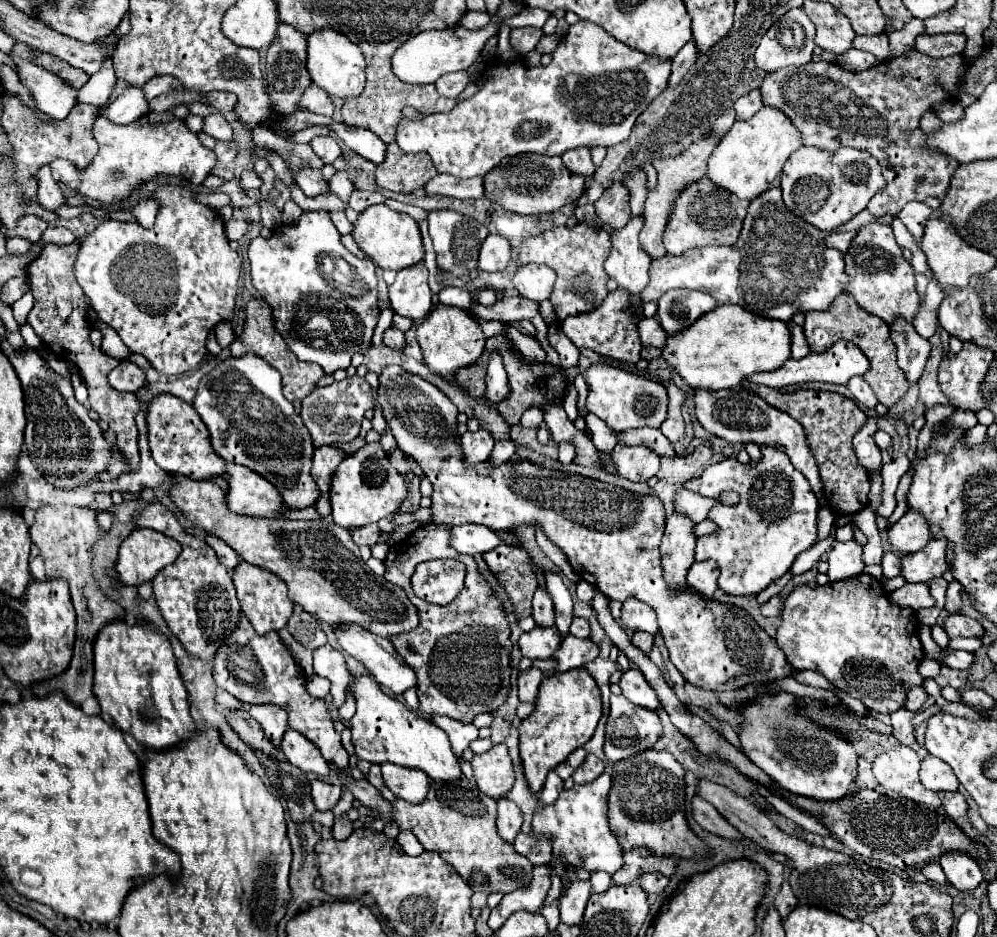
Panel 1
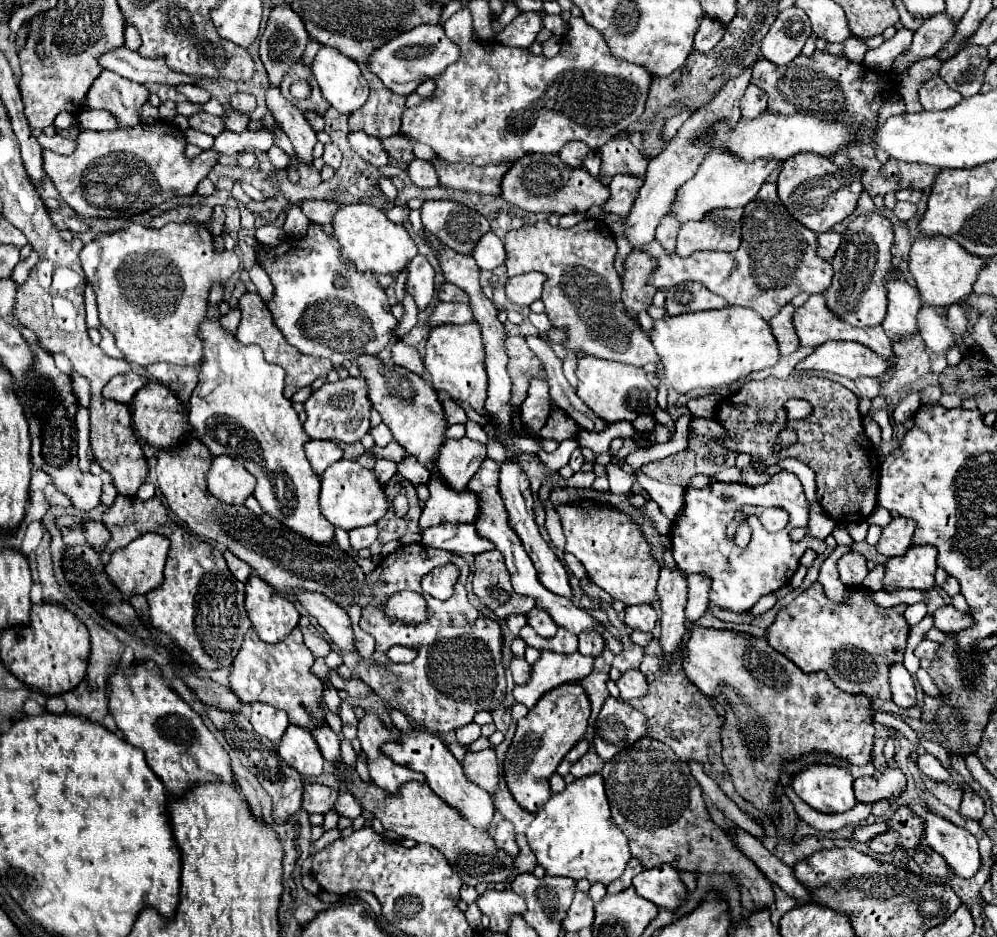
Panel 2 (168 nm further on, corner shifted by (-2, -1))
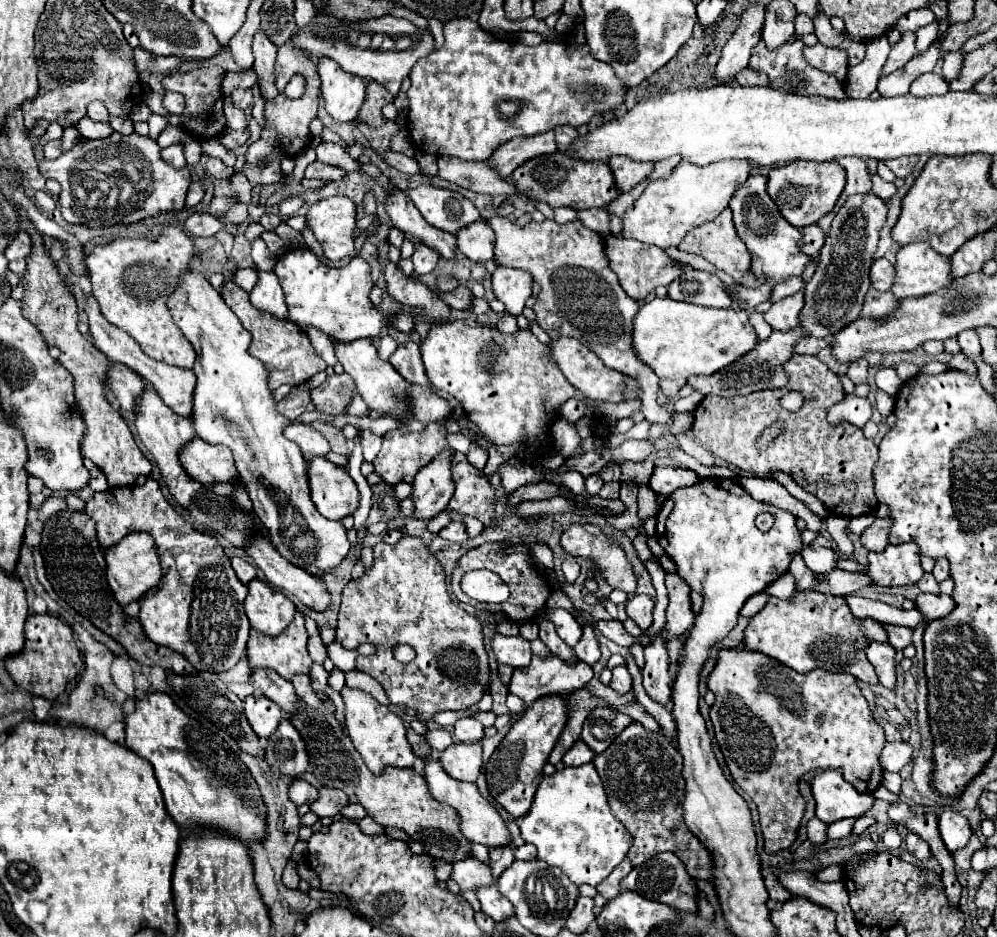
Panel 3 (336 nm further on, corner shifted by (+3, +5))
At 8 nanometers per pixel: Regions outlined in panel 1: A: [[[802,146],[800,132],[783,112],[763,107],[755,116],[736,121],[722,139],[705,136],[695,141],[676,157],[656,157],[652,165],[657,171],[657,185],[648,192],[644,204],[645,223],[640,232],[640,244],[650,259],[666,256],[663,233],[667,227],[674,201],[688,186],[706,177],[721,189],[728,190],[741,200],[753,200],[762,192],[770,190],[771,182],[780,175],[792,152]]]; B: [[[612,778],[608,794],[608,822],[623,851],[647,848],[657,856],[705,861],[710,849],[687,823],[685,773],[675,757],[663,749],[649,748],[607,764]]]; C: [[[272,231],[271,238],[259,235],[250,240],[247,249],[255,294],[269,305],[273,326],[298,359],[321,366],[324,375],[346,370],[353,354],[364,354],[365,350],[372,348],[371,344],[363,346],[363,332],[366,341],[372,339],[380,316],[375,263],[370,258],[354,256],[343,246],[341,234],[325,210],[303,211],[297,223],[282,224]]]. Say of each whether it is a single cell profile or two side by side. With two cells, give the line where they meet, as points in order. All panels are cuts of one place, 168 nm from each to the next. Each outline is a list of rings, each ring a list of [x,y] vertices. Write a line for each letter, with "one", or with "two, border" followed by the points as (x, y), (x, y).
A: two, border (720, 139), (707, 158), (704, 176)
B: one
C: one

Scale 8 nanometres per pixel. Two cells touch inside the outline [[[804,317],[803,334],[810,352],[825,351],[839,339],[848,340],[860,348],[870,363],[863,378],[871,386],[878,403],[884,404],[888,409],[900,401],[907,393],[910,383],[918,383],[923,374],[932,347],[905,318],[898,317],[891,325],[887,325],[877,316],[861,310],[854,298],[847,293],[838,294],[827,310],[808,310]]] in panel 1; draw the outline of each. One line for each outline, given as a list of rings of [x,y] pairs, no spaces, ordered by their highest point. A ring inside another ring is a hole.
[[[847,293],[838,294],[827,310],[808,310],[804,315],[803,334],[810,352],[822,352],[831,348],[834,342],[848,340],[858,346],[869,359],[870,368],[863,378],[871,386],[878,403],[892,408],[907,393],[910,383],[905,372],[898,364],[896,350],[891,341],[889,325],[877,316],[868,314],[857,305],[854,298]]]
[[[896,318],[896,321],[889,325],[889,332],[898,364],[905,372],[908,382],[918,383],[932,347],[905,318]]]

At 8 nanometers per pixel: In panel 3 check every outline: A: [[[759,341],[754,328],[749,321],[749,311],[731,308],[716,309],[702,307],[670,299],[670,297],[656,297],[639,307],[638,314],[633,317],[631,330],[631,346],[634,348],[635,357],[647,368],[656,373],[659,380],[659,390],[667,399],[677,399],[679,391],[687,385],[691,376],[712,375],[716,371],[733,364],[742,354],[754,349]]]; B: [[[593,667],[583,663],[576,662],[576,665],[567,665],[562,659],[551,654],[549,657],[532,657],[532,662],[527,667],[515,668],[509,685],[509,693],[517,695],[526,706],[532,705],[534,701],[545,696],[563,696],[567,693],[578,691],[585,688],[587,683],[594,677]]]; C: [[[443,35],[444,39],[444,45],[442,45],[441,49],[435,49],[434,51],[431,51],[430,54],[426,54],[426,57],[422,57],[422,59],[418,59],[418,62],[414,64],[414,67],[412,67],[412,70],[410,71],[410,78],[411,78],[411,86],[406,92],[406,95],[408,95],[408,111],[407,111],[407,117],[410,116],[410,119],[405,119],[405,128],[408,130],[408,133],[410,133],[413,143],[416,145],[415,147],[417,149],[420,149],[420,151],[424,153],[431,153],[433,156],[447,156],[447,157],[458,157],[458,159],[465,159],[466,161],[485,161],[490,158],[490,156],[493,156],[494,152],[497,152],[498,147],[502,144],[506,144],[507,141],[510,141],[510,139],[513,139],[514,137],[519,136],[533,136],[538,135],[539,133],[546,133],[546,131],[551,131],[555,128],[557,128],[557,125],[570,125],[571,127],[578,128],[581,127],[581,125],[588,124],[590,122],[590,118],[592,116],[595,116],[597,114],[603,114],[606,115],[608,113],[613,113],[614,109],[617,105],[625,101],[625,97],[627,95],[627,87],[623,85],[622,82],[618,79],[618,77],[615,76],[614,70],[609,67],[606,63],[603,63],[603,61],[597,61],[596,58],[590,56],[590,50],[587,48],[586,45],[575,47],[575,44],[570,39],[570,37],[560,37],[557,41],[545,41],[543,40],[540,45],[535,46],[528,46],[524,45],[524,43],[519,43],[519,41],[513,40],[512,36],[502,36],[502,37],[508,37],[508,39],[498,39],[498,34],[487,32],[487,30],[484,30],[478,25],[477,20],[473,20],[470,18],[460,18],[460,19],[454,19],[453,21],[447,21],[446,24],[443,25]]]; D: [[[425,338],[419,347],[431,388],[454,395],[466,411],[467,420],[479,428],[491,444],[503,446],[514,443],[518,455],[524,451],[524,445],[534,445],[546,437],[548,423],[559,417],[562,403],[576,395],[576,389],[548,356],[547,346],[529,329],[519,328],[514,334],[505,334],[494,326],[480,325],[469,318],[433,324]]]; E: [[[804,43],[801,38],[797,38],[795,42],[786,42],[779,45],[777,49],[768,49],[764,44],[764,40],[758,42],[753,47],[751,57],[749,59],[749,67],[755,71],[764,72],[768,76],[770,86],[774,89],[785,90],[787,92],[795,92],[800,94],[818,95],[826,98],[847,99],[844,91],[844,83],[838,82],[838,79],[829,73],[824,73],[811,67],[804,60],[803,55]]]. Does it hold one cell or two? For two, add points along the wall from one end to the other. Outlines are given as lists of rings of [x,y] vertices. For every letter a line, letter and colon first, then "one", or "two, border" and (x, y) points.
A: one
B: one
C: one
D: one
E: one

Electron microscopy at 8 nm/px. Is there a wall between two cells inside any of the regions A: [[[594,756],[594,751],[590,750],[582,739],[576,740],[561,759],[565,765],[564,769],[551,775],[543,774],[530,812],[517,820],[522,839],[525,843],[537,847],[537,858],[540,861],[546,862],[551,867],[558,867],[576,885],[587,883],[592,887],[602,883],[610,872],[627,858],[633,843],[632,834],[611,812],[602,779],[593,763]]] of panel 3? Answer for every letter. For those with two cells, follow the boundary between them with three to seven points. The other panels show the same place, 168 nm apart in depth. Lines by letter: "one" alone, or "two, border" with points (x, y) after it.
A: two, border (592, 761), (589, 760), (577, 766), (565, 766)

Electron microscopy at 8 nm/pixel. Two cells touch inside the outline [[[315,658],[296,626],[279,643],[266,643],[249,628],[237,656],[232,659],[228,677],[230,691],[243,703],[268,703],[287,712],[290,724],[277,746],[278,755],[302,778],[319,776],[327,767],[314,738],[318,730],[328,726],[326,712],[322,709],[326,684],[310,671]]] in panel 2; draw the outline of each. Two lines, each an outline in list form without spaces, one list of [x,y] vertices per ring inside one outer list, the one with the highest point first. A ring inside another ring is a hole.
[[[298,627],[279,643],[266,643],[249,628],[237,656],[232,659],[229,673],[229,688],[243,703],[268,703],[287,712],[291,726],[317,733],[328,726],[326,712],[322,709],[326,684],[310,671],[315,656],[307,648]]]
[[[289,724],[277,746],[280,758],[295,768],[302,778],[319,776],[327,767],[314,736],[315,733],[303,727]]]

